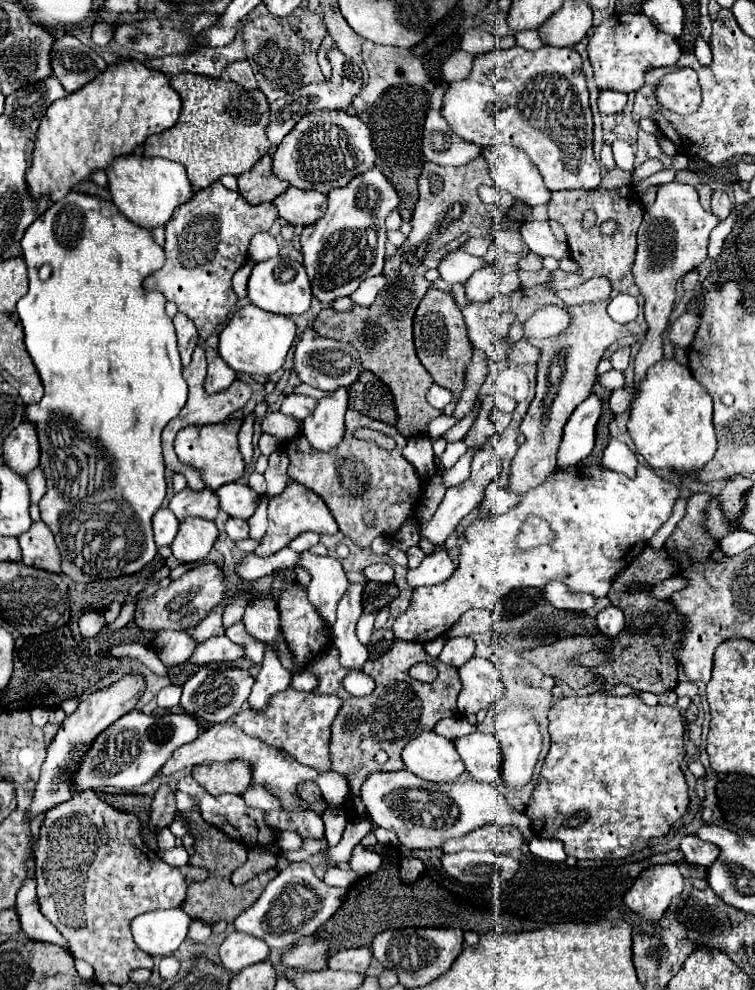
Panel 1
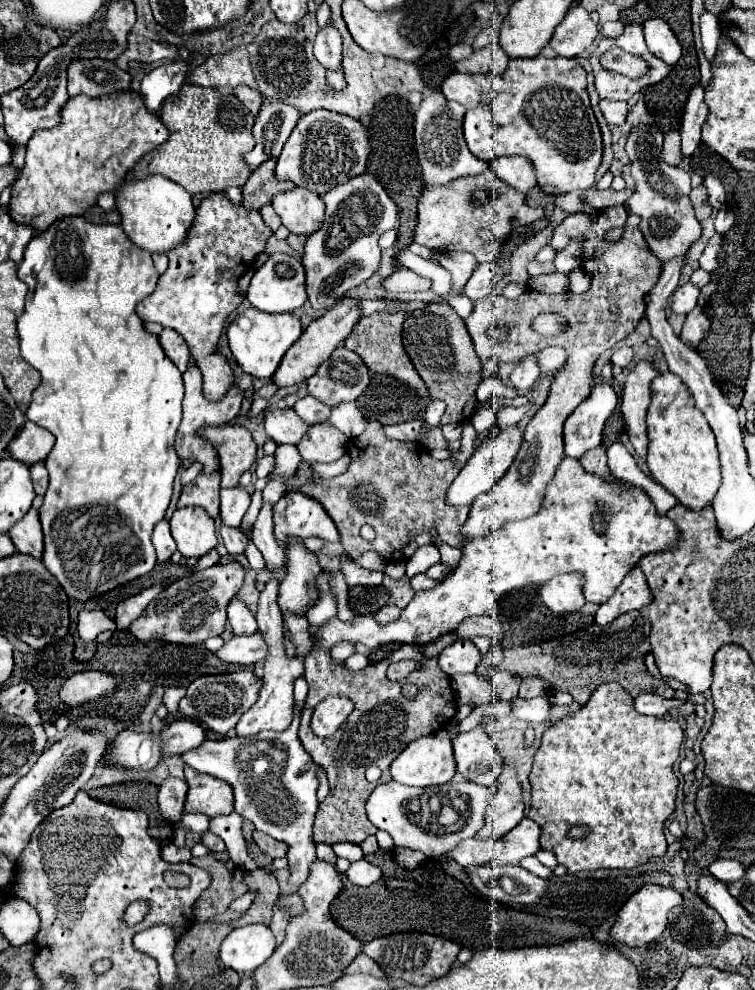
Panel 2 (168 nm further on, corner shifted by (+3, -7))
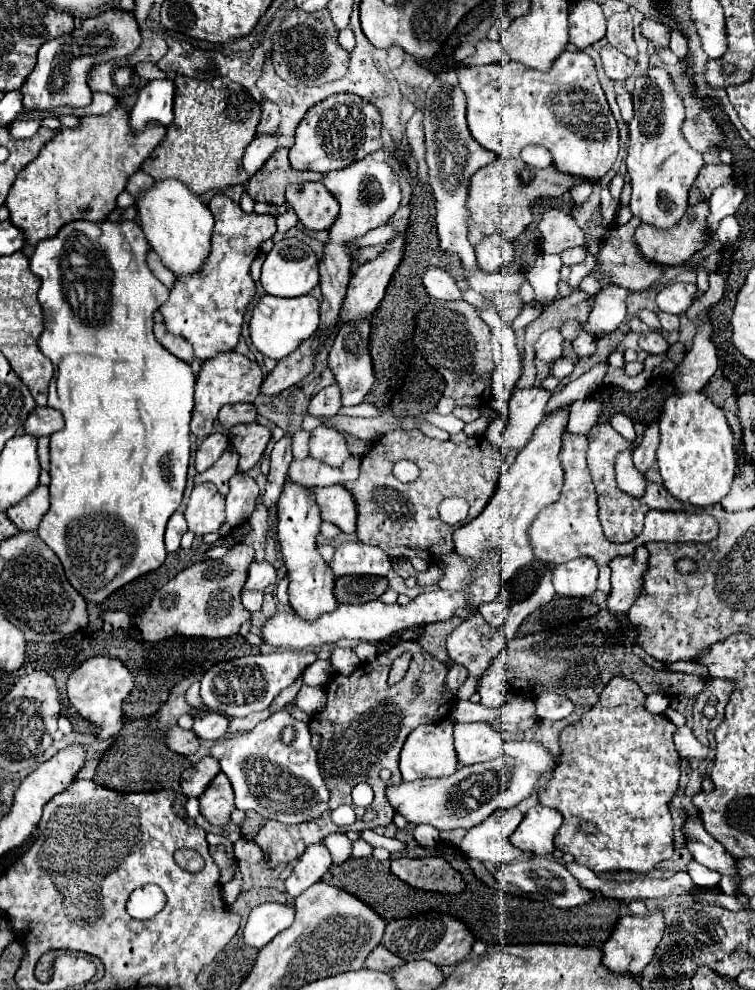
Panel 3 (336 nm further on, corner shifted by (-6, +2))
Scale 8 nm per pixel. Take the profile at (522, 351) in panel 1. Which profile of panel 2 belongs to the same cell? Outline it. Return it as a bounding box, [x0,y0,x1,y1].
[538,347,568,373]

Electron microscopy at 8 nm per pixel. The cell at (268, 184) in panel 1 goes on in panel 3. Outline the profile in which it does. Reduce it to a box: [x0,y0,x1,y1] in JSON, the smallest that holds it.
[247,148,323,204]

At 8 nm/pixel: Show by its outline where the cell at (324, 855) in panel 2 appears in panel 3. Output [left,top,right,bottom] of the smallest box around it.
[323,834,351,864]

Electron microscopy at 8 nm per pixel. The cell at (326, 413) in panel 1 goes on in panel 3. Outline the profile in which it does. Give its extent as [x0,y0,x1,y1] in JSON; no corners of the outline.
[309,426,349,466]

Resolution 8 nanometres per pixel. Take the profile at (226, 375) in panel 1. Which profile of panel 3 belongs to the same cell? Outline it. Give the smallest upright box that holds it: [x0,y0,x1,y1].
[159,194,277,360]

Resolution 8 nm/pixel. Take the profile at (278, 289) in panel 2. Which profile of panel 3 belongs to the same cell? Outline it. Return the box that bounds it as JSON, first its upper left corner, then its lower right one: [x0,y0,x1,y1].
[261,238,319,298]

